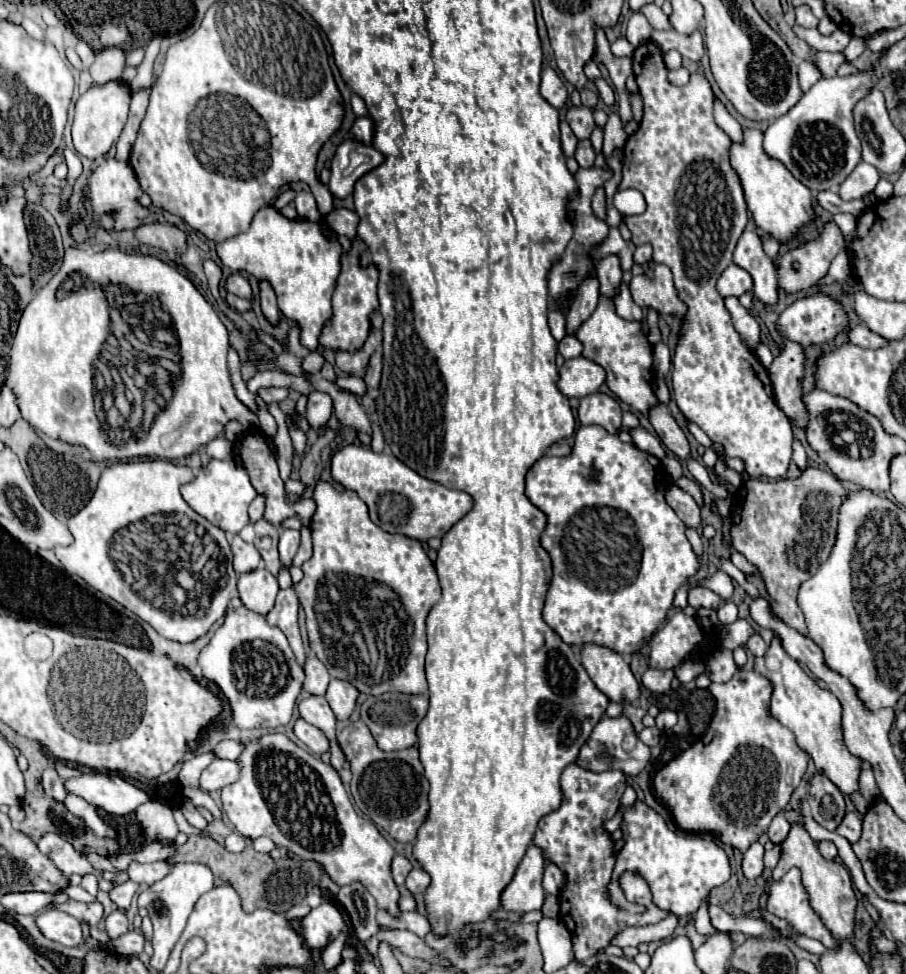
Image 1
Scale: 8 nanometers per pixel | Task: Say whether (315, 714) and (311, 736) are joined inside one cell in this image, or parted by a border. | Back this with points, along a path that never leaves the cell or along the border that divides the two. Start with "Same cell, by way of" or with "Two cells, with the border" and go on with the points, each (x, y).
Two cells, with the border (298, 716), (307, 721), (307, 723), (310, 723), (312, 726), (317, 727), (317, 729), (320, 729), (327, 736), (327, 739), (329, 739), (330, 741)

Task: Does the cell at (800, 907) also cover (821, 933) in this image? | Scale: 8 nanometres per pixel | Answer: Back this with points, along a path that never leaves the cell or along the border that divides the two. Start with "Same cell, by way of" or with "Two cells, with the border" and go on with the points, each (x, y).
Same cell, by way of (814, 919)

